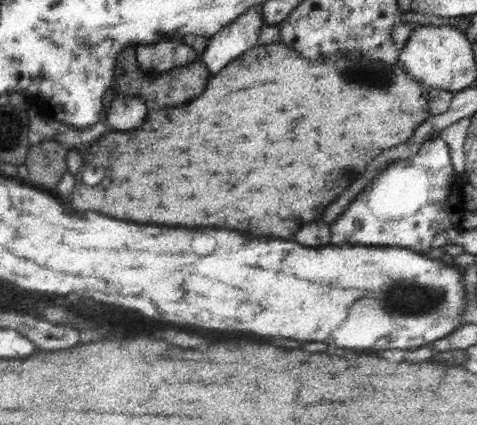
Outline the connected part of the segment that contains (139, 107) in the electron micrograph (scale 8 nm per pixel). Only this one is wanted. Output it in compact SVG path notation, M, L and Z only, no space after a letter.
M117 94L107 110L107 128L112 131L138 128L146 120L148 110L150 107L137 96Z

